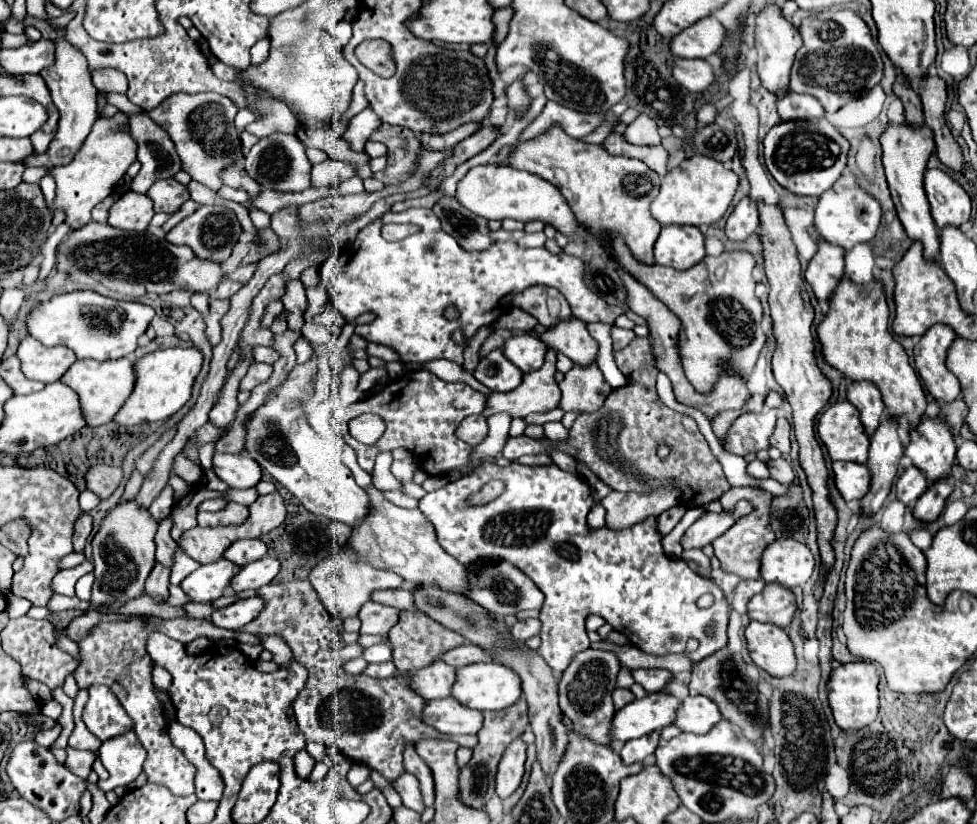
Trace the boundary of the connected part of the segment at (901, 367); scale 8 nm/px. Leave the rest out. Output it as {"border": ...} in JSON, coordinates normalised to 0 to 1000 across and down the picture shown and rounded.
{"border":[[[864,334],[862,343],[854,351],[854,358],[850,358],[847,370],[850,377],[837,394],[837,411],[841,416],[843,436],[874,462],[895,462],[903,477],[903,487],[911,506],[921,506],[925,501],[931,518],[940,513],[946,506],[948,479],[936,448],[929,441],[925,421],[909,402],[911,377],[903,343],[895,339],[888,346],[878,346]]]}

